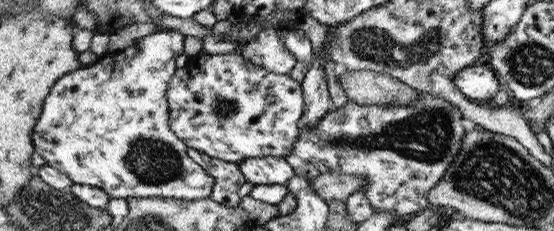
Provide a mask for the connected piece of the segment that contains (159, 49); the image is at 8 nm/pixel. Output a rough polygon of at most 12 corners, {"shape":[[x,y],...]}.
{"shape":[[186,34],[60,79],[37,152],[112,199],[210,198],[171,123]]}

